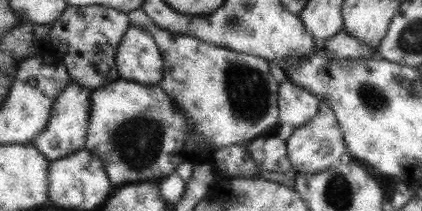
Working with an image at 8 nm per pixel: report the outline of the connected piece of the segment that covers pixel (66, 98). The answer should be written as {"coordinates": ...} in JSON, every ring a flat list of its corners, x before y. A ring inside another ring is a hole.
{"coordinates":[[72,81,68,82,64,86,64,90,56,96,54,104,52,104,52,112,50,112,46,127,36,135,30,145,50,162,60,160,73,152,85,148,89,115,90,89]]}

